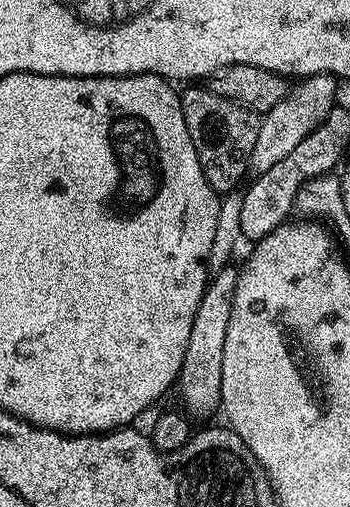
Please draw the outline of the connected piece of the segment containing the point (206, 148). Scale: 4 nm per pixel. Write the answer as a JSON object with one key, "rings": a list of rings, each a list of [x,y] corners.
{"rings":[[[202,84],[187,85],[180,97],[184,124],[188,124],[188,132],[192,136],[192,144],[196,144],[198,159],[208,184],[212,184],[212,188],[222,196],[237,191],[242,177],[248,174],[252,148],[256,148],[259,115],[248,106],[240,106],[224,96],[216,96],[216,92]]]}

